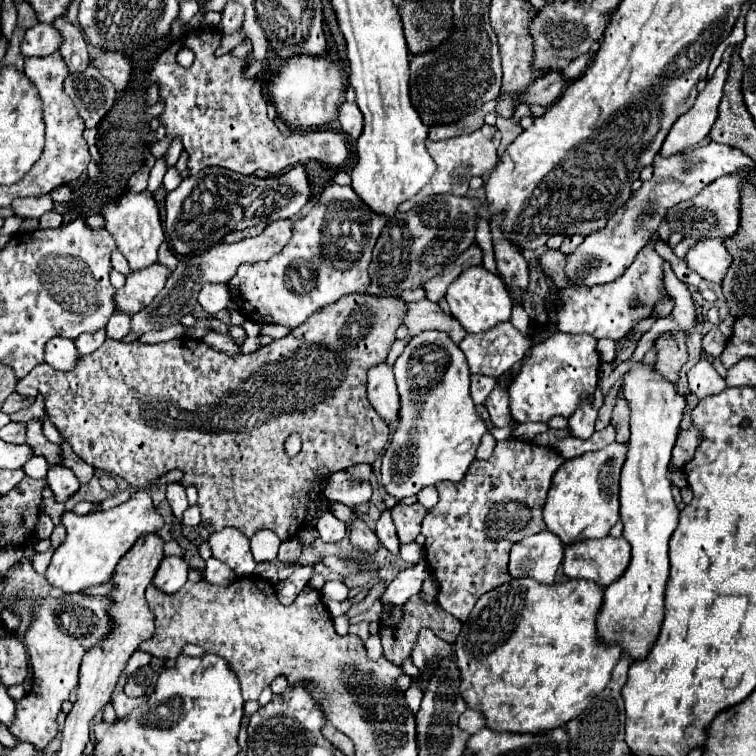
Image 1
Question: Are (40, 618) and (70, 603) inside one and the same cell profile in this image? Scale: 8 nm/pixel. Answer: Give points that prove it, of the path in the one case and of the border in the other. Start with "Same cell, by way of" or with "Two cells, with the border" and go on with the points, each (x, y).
Same cell, by way of (52, 605)

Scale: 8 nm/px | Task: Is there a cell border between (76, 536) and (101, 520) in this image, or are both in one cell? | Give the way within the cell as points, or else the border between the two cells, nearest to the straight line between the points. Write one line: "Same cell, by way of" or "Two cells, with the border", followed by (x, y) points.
Same cell, by way of (87, 526)

